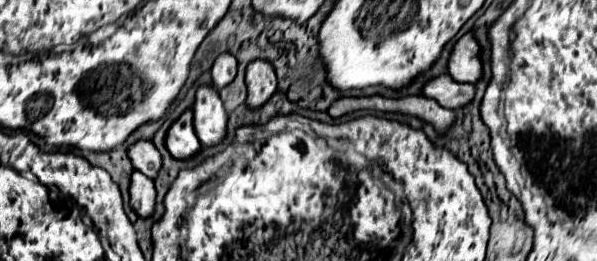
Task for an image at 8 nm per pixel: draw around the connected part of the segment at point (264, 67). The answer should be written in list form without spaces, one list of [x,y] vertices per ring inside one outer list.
[[[266,60],[250,62],[246,70],[246,86],[248,86],[246,104],[250,106],[250,110],[264,106],[276,92],[276,74],[272,64]]]

